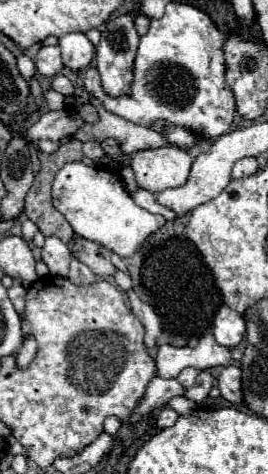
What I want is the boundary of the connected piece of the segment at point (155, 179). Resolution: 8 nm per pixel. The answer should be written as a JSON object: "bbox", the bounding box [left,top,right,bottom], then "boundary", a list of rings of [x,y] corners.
{"bbox":[131,147,193,193],"boundary":[[[179,147],[143,149],[131,155],[131,169],[137,185],[151,193],[185,185],[193,157]]]}

